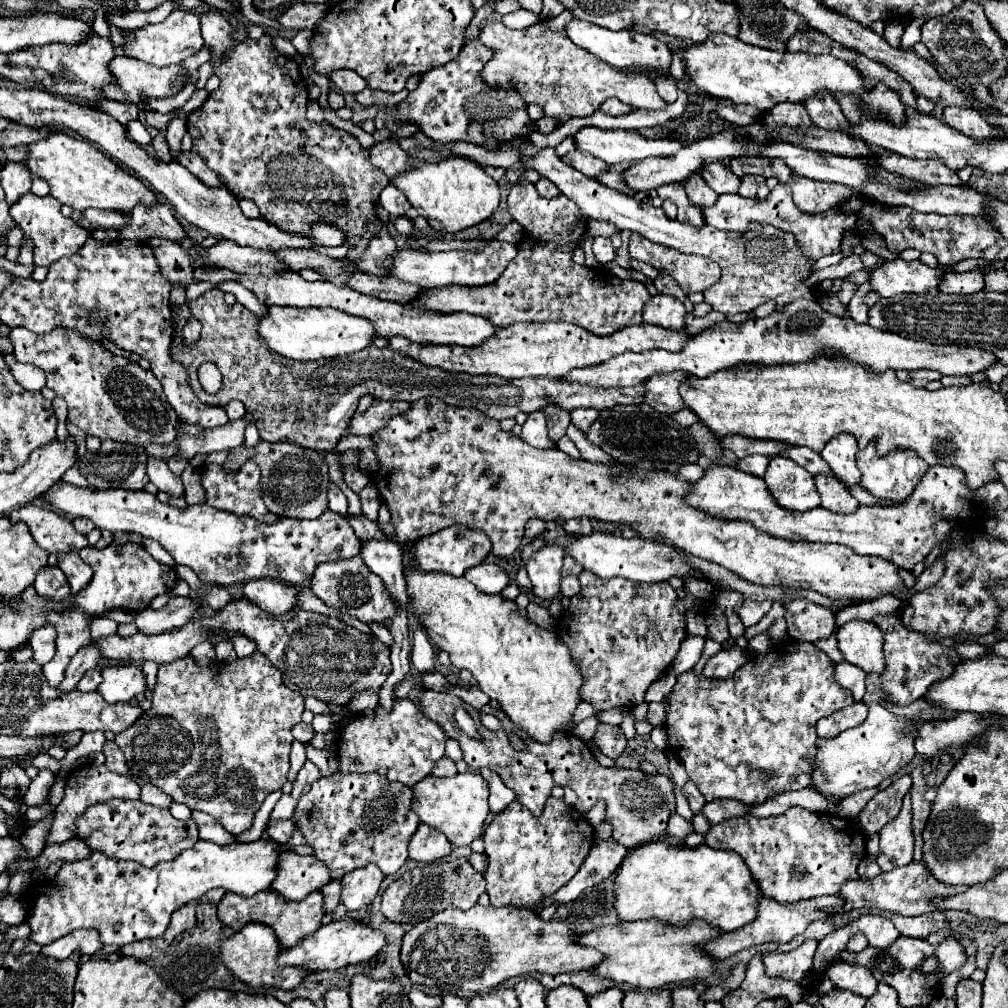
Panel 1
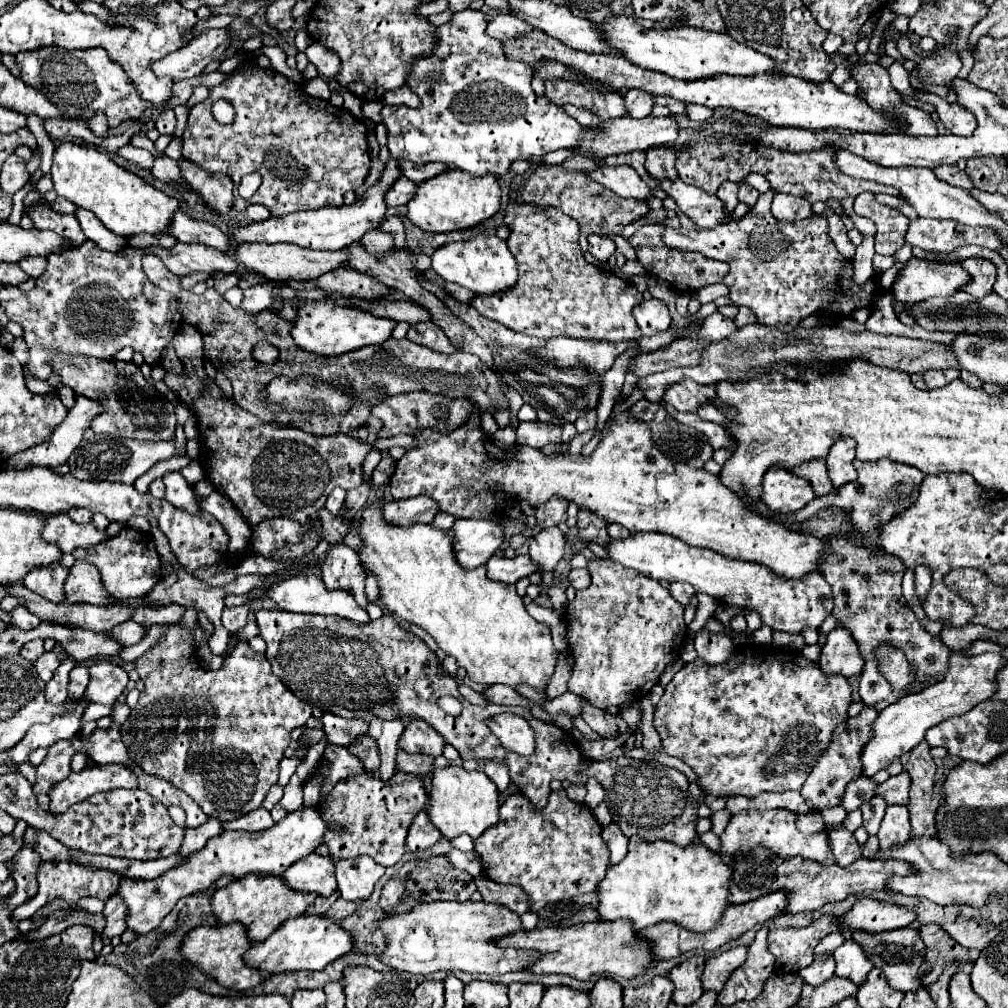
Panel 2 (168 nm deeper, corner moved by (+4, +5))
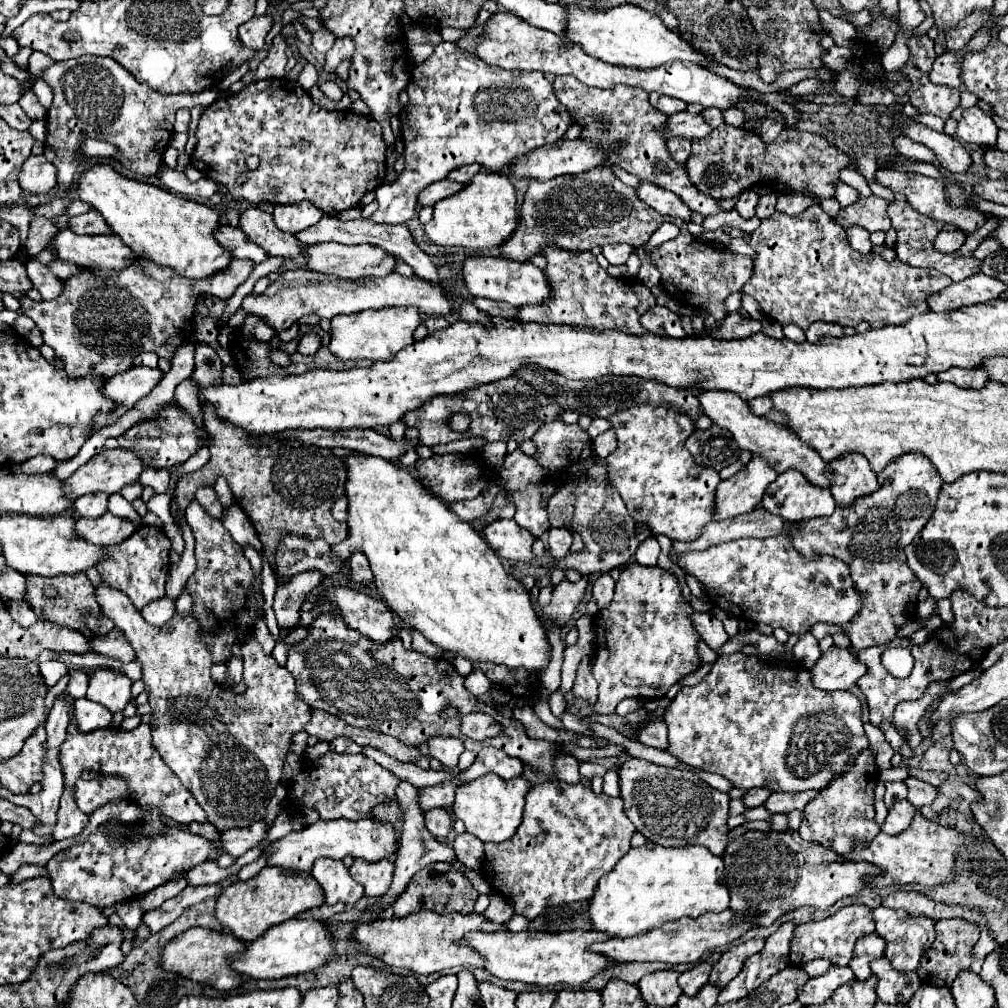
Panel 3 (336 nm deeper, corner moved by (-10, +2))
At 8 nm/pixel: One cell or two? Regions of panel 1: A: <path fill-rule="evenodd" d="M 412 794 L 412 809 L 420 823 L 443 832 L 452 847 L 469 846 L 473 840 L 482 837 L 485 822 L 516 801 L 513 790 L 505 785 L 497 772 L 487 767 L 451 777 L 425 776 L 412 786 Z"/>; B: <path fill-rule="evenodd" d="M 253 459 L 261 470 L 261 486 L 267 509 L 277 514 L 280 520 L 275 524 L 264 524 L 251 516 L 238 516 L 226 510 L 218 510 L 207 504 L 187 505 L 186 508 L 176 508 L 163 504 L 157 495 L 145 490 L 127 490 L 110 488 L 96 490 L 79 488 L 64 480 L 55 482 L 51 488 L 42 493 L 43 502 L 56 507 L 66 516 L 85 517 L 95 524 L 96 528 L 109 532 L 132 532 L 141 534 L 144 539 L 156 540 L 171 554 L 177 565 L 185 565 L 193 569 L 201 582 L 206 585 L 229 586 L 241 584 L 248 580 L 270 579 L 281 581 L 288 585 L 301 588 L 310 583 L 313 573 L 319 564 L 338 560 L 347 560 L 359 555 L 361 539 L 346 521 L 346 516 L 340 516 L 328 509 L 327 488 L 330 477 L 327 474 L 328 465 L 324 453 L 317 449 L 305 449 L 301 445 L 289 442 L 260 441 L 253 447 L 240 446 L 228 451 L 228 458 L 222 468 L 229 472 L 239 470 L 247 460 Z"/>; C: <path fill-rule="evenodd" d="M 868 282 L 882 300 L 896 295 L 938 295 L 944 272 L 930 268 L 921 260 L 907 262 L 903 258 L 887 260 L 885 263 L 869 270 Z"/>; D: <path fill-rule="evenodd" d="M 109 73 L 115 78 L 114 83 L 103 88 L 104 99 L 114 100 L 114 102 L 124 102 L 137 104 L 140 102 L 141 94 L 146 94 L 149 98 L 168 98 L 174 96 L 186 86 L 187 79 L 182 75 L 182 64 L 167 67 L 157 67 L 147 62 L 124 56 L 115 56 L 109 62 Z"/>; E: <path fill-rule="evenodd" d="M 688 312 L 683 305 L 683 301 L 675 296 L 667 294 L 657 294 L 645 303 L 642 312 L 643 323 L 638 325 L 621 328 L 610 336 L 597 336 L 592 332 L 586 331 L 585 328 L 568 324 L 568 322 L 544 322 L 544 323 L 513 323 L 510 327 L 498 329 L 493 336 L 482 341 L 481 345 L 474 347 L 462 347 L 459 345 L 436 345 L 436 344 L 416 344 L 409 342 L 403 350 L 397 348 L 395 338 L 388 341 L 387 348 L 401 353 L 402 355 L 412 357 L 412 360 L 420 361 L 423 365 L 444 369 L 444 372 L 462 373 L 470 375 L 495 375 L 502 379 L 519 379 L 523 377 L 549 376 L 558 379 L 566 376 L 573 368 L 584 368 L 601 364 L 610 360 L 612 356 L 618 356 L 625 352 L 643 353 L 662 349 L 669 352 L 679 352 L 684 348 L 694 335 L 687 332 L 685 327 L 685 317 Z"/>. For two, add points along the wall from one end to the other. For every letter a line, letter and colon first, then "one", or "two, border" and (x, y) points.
A: two, border (480, 771), (482, 779), (489, 788), (488, 810), (491, 815)
B: two, border (328, 509), (313, 518), (280, 517)
C: one
D: one
E: two, border (643, 323), (652, 323), (668, 329), (683, 329)

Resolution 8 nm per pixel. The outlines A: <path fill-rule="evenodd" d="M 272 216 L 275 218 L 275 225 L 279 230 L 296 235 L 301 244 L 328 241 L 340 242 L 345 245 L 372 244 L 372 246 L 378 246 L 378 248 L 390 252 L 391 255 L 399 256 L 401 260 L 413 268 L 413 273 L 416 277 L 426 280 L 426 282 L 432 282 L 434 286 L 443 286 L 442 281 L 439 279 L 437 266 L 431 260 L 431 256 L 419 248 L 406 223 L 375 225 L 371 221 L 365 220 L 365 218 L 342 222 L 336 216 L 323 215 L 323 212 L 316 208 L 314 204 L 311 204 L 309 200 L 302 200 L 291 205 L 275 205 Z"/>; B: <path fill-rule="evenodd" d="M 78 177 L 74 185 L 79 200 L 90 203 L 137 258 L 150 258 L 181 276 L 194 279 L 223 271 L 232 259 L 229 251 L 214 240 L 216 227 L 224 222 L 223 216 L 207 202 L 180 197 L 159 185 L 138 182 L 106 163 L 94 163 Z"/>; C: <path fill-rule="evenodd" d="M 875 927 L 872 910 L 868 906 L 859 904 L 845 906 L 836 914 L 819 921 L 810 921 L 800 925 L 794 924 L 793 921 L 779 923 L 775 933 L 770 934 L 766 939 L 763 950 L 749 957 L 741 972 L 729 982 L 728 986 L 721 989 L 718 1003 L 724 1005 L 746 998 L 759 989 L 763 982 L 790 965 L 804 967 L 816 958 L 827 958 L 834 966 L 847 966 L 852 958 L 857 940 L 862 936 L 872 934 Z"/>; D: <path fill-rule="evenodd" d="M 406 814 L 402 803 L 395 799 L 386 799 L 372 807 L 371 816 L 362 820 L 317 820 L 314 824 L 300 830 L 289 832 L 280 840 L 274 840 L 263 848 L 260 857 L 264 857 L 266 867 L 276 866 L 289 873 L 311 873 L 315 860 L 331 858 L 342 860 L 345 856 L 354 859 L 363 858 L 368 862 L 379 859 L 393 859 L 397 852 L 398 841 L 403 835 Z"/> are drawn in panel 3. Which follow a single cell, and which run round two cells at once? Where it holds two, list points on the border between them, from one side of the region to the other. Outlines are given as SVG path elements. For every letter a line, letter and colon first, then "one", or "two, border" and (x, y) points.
A: two, border (323, 217), (313, 225), (301, 229), (296, 235)
B: one
C: two, border (796, 925), (789, 943), (787, 960), (790, 964)
D: two, border (369, 820), (388, 824), (398, 840)

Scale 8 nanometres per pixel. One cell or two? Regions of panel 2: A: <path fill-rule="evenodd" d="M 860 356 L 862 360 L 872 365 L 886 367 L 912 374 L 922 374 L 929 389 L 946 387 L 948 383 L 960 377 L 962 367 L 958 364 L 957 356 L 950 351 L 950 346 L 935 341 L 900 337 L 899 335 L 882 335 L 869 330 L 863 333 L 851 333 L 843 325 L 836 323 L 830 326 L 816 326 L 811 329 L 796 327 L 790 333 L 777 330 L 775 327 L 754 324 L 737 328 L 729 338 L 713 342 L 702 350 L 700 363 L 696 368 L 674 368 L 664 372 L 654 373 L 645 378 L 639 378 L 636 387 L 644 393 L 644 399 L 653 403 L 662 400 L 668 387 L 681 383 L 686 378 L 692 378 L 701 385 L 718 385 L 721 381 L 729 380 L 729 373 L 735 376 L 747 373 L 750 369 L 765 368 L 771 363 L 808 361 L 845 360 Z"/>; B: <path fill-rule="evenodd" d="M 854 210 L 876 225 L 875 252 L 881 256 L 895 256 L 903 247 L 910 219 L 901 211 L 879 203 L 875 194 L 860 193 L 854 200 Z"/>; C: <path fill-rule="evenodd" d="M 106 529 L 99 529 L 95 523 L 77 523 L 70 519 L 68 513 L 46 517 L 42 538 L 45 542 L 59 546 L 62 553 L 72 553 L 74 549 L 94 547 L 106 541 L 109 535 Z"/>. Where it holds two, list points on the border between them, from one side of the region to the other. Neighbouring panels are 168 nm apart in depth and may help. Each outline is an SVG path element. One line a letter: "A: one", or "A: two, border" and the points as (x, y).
A: two, border (960, 370), (954, 367), (944, 369), (933, 368), (926, 370), (922, 374)
B: one
C: one

